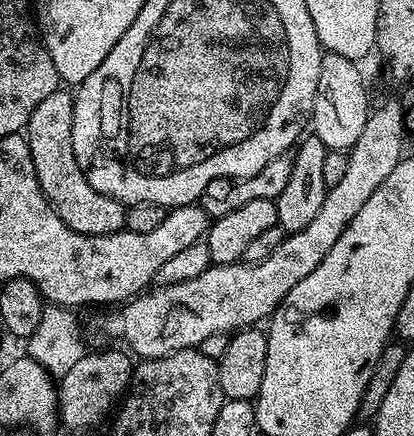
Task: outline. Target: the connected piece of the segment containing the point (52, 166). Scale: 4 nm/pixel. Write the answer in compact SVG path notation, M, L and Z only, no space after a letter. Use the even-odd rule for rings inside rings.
M58 90L47 94L47 98L35 106L27 129L31 162L35 162L35 174L47 202L55 214L59 214L59 218L71 226L71 230L88 236L115 234L125 228L127 208L115 198L99 194L99 190L87 182L83 170L79 170L79 162L75 162L75 150L71 142L71 126L75 122L73 98L72 91Z

